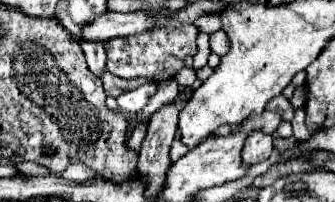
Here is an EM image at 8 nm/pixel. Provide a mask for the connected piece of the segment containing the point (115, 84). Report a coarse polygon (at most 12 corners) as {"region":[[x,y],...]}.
{"region":[[109,72],[101,76],[107,96],[121,96],[123,92],[141,84],[153,82],[149,78],[121,80]]}

